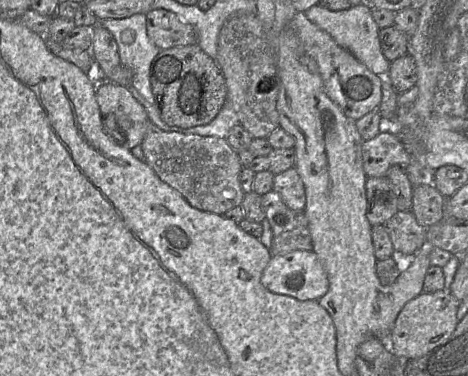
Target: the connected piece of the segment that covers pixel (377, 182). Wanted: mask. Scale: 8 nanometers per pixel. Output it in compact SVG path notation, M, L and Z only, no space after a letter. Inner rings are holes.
M367 177L367 219L372 226L384 225L399 211L398 198L387 177Z

